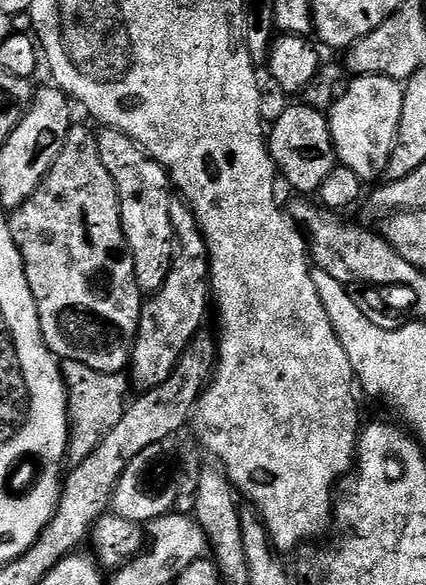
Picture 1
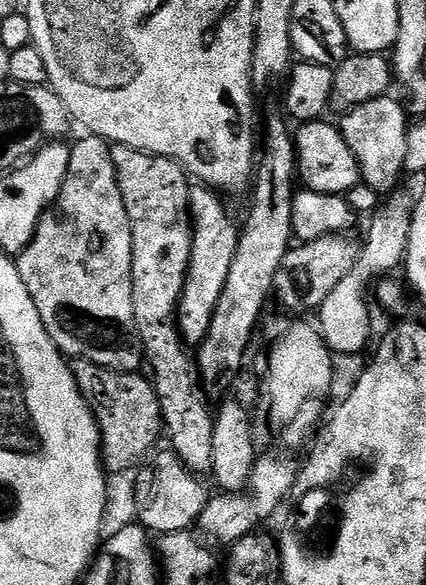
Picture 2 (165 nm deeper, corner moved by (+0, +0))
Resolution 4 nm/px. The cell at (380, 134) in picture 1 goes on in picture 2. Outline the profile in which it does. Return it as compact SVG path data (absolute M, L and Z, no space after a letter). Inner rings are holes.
M391 95L366 102L366 106L351 108L343 113L338 127L346 138L346 146L354 150L354 158L360 163L363 183L378 193L387 194L396 191L401 183L400 175L406 172L406 138L410 127L410 116L405 105L392 100Z

